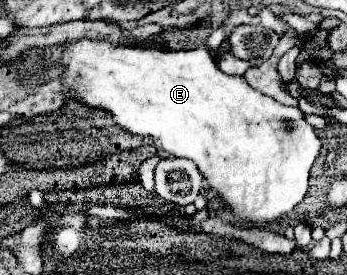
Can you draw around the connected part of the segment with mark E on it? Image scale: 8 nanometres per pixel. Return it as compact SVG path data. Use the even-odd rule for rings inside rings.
M84 38L66 42L60 62L66 66L62 90L70 98L78 98L92 108L108 110L124 130L152 136L168 154L192 160L210 190L222 198L224 208L246 222L248 228L260 228L262 224L280 220L306 196L308 174L320 154L318 130L306 122L300 108L276 102L268 94L252 88L242 76L224 74L204 46L194 50L156 50Z

